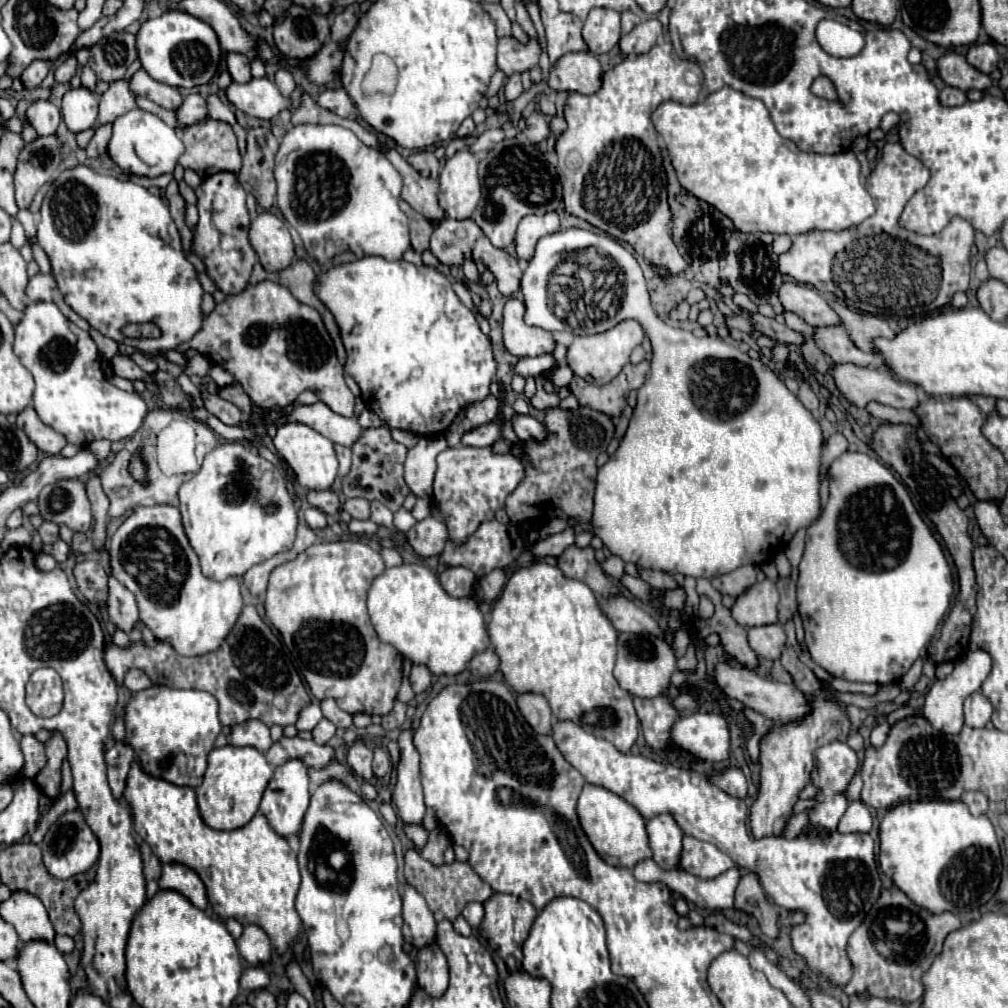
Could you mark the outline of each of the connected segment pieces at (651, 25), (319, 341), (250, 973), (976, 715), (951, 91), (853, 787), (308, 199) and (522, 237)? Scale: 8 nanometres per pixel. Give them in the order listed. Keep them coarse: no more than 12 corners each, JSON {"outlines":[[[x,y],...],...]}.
{"outlines":[[[647,20],[623,34],[619,48],[625,56],[651,50],[661,36],[661,22]],[[265,280],[179,352],[221,364],[259,408],[355,396],[319,312]],[[261,966],[243,972],[241,988],[267,988],[269,974]],[[973,692],[965,700],[965,724],[985,728],[991,702]],[[945,86],[939,94],[943,106],[967,102],[963,90]],[[856,773],[847,789],[849,803],[860,798],[863,780]],[[335,124],[275,160],[279,210],[321,264],[401,260],[399,172]],[[555,212],[525,216],[515,236],[519,260],[533,256],[537,240],[559,230]]]}

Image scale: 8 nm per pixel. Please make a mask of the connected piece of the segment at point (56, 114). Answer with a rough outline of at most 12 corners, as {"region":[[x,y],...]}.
{"region":[[35,100],[27,122],[37,136],[57,132],[61,112],[49,100]]}

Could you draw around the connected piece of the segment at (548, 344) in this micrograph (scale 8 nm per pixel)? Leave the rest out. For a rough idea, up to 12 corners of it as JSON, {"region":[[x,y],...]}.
{"region":[[525,304],[503,308],[503,342],[513,356],[555,348],[551,332],[523,322]]}

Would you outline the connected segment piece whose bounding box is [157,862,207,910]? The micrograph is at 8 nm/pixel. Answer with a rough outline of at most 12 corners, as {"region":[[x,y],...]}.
{"region":[[163,864],[161,890],[175,890],[207,906],[205,884],[183,864]]}

